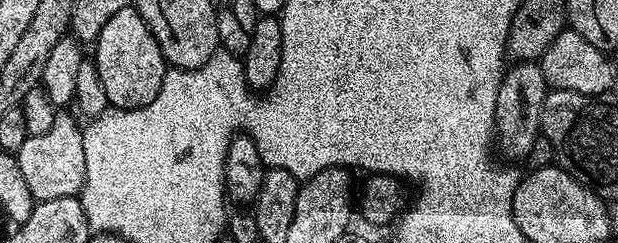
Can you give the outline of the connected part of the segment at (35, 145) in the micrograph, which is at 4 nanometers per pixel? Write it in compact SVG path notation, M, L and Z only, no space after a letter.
M59 112L55 119L48 124L47 130L40 134L32 133L21 144L17 152L21 176L25 178L25 184L29 186L29 192L35 197L36 202L45 200L57 200L58 198L73 198L82 191L85 180L85 144L83 143L83 130L67 112Z

